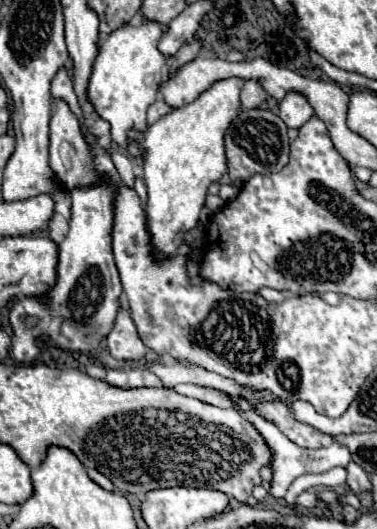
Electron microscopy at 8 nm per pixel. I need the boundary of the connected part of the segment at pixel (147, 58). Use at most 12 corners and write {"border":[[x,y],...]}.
{"border":[[142,17],[102,39],[88,85],[112,139],[146,129],[168,73],[164,23]]}

